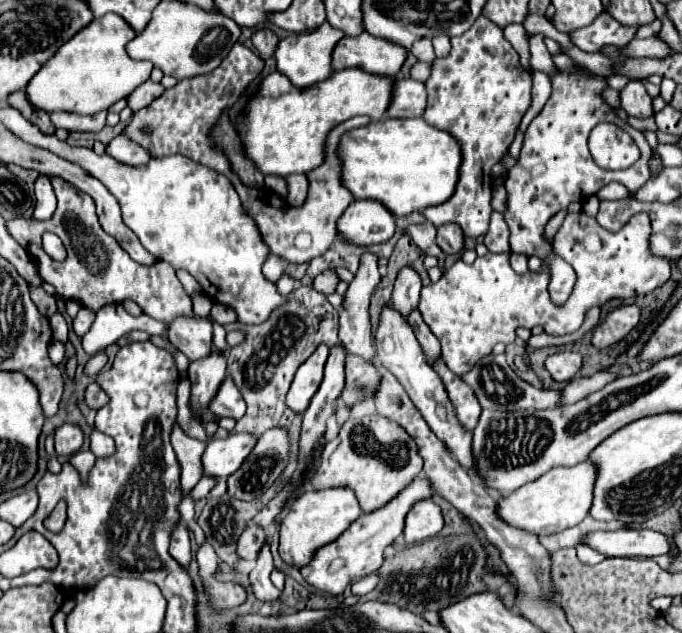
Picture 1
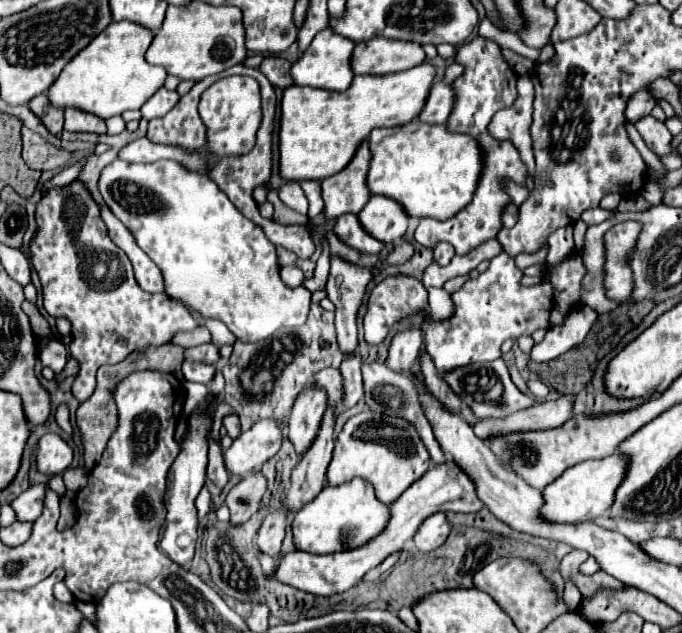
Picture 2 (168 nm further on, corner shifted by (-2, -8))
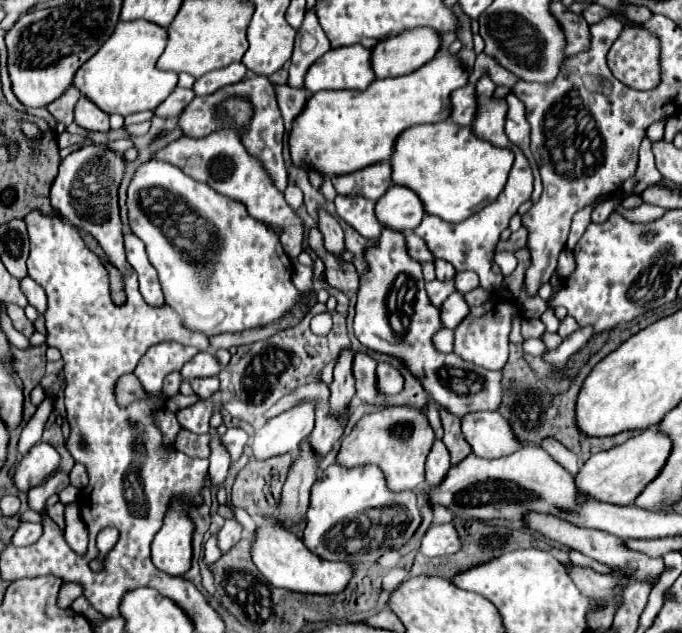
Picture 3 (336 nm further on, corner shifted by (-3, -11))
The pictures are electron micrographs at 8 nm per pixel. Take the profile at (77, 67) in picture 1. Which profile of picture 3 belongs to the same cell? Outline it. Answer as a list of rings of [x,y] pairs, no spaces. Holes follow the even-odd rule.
[[[147,20],[119,22],[115,32],[109,36],[107,44],[99,48],[83,68],[75,74],[73,86],[79,88],[83,96],[95,100],[99,108],[107,114],[135,114],[135,112],[115,112],[115,110],[155,110],[177,86],[175,72],[161,72],[155,68],[157,58],[167,46],[167,30],[151,24]]]

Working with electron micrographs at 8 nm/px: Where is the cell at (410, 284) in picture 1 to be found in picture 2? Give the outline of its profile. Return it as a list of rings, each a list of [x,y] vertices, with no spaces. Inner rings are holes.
[[[410,325],[408,331],[394,337],[388,359],[386,359],[388,369],[392,369],[394,373],[400,373],[400,375],[406,375],[410,371],[412,363],[416,361],[420,347],[422,347],[422,333],[418,327]]]

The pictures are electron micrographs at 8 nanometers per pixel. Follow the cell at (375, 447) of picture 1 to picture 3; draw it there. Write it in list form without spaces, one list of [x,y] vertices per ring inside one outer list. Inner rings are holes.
[[[389,406],[385,410],[365,414],[353,426],[353,430],[341,440],[337,464],[345,468],[375,464],[383,470],[391,492],[415,490],[425,482],[425,458],[431,450],[433,436],[435,434],[427,422],[427,416],[421,410],[409,406]]]

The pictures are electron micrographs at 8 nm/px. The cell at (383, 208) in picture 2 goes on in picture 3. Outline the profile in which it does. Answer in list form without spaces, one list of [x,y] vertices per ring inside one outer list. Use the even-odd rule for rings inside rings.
[[[391,186],[383,198],[375,204],[375,216],[385,228],[399,228],[401,232],[413,232],[423,218],[423,204],[403,186]]]

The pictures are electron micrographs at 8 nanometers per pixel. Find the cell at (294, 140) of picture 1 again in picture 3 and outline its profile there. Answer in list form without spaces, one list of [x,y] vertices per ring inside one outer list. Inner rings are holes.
[[[441,54],[429,60],[419,70],[399,76],[399,78],[385,78],[375,80],[371,88],[365,91],[352,90],[322,90],[311,94],[307,98],[307,104],[303,108],[303,114],[299,114],[293,122],[293,128],[289,132],[289,150],[291,160],[297,168],[305,170],[315,168],[315,172],[323,172],[323,176],[339,176],[349,174],[355,170],[361,170],[369,164],[389,160],[395,138],[417,124],[429,124],[429,122],[441,122],[449,116],[449,94],[461,86],[467,84],[467,74],[457,60],[457,56]]]

